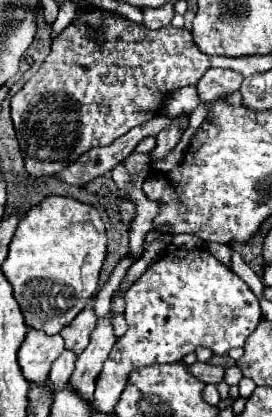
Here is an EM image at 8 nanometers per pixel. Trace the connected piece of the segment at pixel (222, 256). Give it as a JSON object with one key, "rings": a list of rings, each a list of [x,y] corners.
{"rings":[[[205,242],[203,244],[219,262],[225,262],[225,266],[231,270],[231,248],[219,242]]]}

